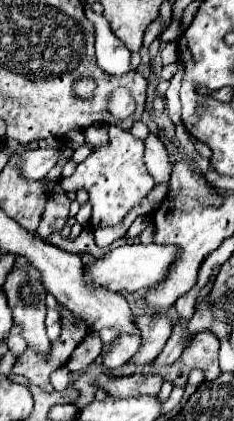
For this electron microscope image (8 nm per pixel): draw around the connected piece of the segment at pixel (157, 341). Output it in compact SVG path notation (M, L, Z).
M166 314L156 316L138 316L136 318L142 330L142 344L136 356L132 356L132 364L150 364L164 348L166 340L172 332L172 322Z

